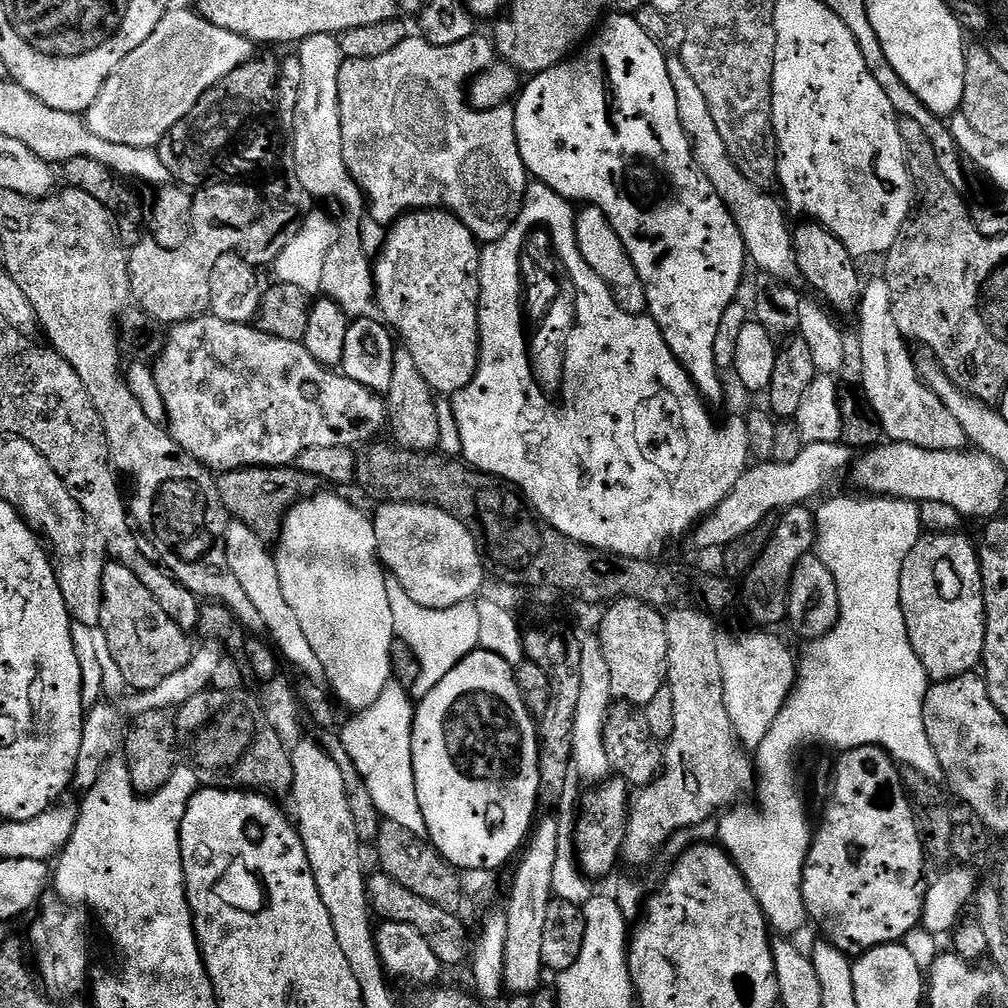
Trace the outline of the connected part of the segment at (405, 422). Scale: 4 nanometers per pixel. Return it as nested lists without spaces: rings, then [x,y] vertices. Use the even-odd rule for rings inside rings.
[[[400,346],[395,349],[393,354],[393,378],[390,381],[389,390],[386,393],[386,420],[390,425],[390,432],[392,428],[392,436],[391,439],[395,441],[397,445],[401,448],[405,448],[406,450],[410,450],[411,452],[432,452],[433,450],[438,449],[439,446],[439,430],[438,430],[438,410],[436,409],[436,404],[438,401],[437,393],[433,392],[432,388],[426,382],[426,378],[422,378],[422,374],[418,374],[418,366],[414,363],[414,358],[410,358],[410,354],[407,350]]]

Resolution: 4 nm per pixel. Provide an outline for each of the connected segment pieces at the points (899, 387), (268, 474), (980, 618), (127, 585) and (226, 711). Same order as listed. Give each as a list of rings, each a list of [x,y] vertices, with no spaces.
[[[887,286],[880,288],[863,289],[858,305],[858,317],[860,316],[860,380],[864,383],[862,394],[874,406],[874,414],[884,427],[884,435],[889,441],[897,444],[909,444],[919,448],[929,448],[930,450],[964,450],[969,447],[966,438],[966,430],[962,430],[962,422],[946,410],[942,398],[934,394],[924,379],[920,377],[920,369],[917,361],[912,361],[912,356],[908,353],[909,345],[906,343],[904,335],[898,330],[898,322],[894,322],[894,310],[890,302],[890,290]]]
[[[287,465],[278,468],[239,468],[223,473],[216,480],[216,492],[223,508],[233,515],[232,518],[237,523],[249,526],[250,530],[269,546],[279,541],[289,509],[300,501],[317,495],[321,488],[321,480],[312,474],[306,474],[300,468]]]
[[[963,531],[921,535],[902,562],[902,618],[906,618],[910,646],[932,682],[976,672],[984,658],[986,618],[980,553],[964,535]]]
[[[113,560],[105,563],[102,574],[102,594],[100,597],[102,599],[102,604],[100,622],[98,626],[100,631],[106,634],[106,642],[110,649],[110,654],[113,655],[114,662],[117,663],[118,670],[120,670],[122,673],[125,687],[128,687],[134,692],[144,692],[148,689],[156,688],[156,686],[161,684],[165,678],[168,678],[168,676],[174,674],[174,672],[178,672],[178,670],[182,670],[182,668],[184,668],[184,666],[189,663],[194,651],[194,644],[191,644],[190,642],[191,637],[189,636],[189,633],[182,631],[181,627],[178,626],[176,622],[171,621],[169,614],[166,613],[166,610],[164,610],[162,606],[160,606],[158,602],[155,601],[154,594],[150,593],[150,590],[148,590],[146,586],[144,586],[142,582],[139,581],[138,576],[134,574],[134,572],[128,567],[122,566],[120,563]]]
[[[217,688],[194,695],[174,712],[176,738],[179,747],[188,755],[187,763],[196,769],[196,778],[201,785],[225,790],[247,790],[273,797],[287,797],[294,782],[294,766],[291,764],[290,752],[282,746],[281,739],[267,722],[263,706],[255,695],[247,690],[223,692]]]

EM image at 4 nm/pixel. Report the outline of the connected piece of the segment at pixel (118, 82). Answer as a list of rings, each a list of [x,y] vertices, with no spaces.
[[[173,7],[164,15],[162,22],[158,22],[154,34],[150,34],[150,38],[146,38],[146,42],[142,42],[142,46],[138,46],[138,50],[131,52],[131,54],[113,70],[112,77],[102,86],[98,98],[88,107],[86,113],[88,129],[96,134],[98,138],[106,138],[106,142],[118,142],[122,146],[156,148],[161,138],[163,138],[179,120],[186,118],[186,114],[190,114],[190,110],[198,102],[198,98],[202,98],[202,94],[206,90],[210,90],[218,82],[222,82],[222,78],[231,76],[234,70],[241,68],[248,60],[253,59],[253,56],[254,45],[251,40],[242,38],[238,34],[230,34],[230,30],[222,30],[222,26],[214,26],[205,16],[200,15],[199,11],[192,10],[192,12],[187,12],[184,8]]]

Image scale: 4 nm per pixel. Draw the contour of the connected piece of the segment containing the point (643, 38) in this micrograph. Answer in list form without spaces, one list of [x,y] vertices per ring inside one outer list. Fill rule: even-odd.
[[[612,14],[603,21],[602,27],[583,45],[582,50],[553,68],[545,67],[528,85],[519,89],[514,100],[516,110],[516,133],[518,134],[518,150],[522,154],[522,162],[528,167],[529,177],[544,183],[569,202],[584,200],[585,205],[602,210],[614,226],[618,238],[622,238],[622,246],[630,254],[634,266],[638,270],[638,278],[642,278],[646,298],[648,299],[647,315],[662,330],[666,338],[666,346],[678,358],[678,362],[688,371],[688,376],[696,384],[700,395],[709,405],[715,406],[724,400],[724,384],[719,380],[718,369],[714,362],[714,337],[718,334],[718,322],[722,322],[722,314],[736,300],[736,292],[746,271],[746,253],[742,234],[738,234],[738,226],[728,213],[729,205],[724,204],[718,189],[712,180],[700,169],[696,161],[697,153],[688,141],[686,130],[682,130],[682,118],[678,118],[678,98],[674,98],[674,85],[670,83],[668,56],[656,45],[656,40],[639,24],[632,14]]]

